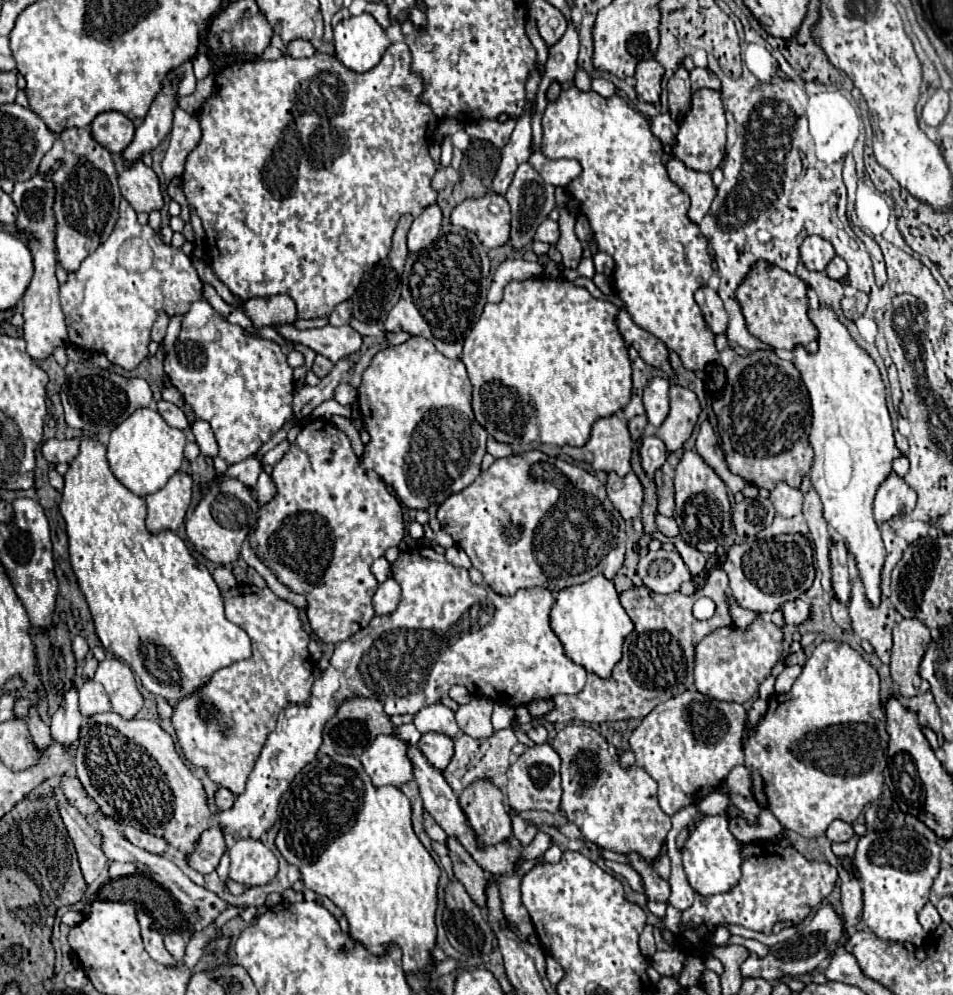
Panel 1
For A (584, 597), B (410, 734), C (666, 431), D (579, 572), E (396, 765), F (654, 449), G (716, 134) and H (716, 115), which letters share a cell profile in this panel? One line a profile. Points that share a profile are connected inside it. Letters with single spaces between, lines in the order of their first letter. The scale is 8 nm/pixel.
A
B
C
D
E
F
G H

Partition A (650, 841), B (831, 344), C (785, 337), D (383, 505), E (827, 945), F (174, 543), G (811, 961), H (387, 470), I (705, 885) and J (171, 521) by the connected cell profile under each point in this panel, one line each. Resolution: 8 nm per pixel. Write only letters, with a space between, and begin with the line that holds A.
A
B
C
D
E G
F
H
I
J

